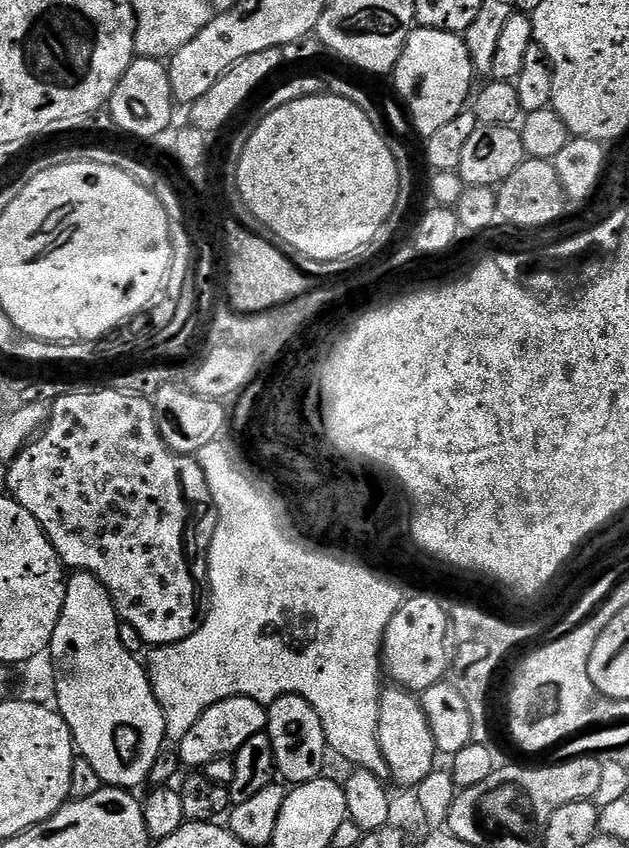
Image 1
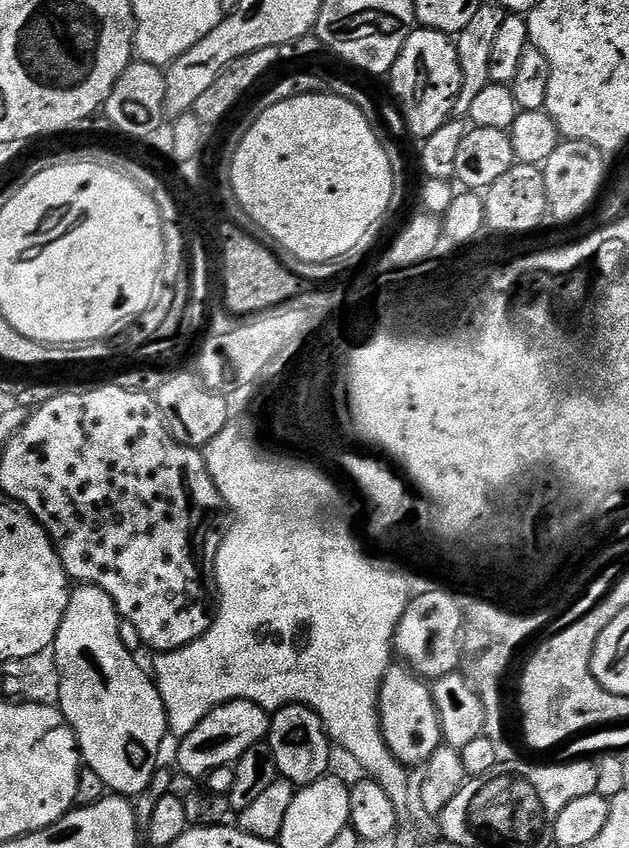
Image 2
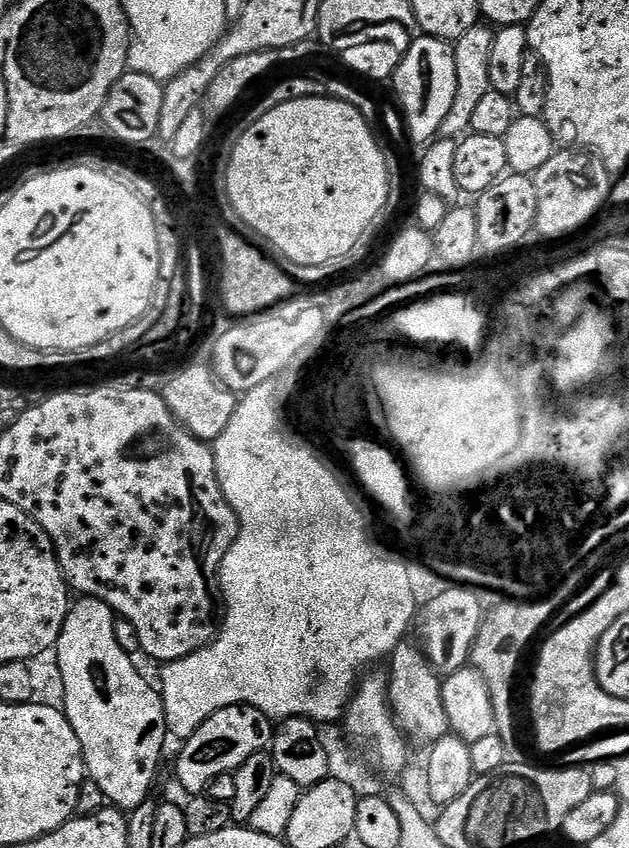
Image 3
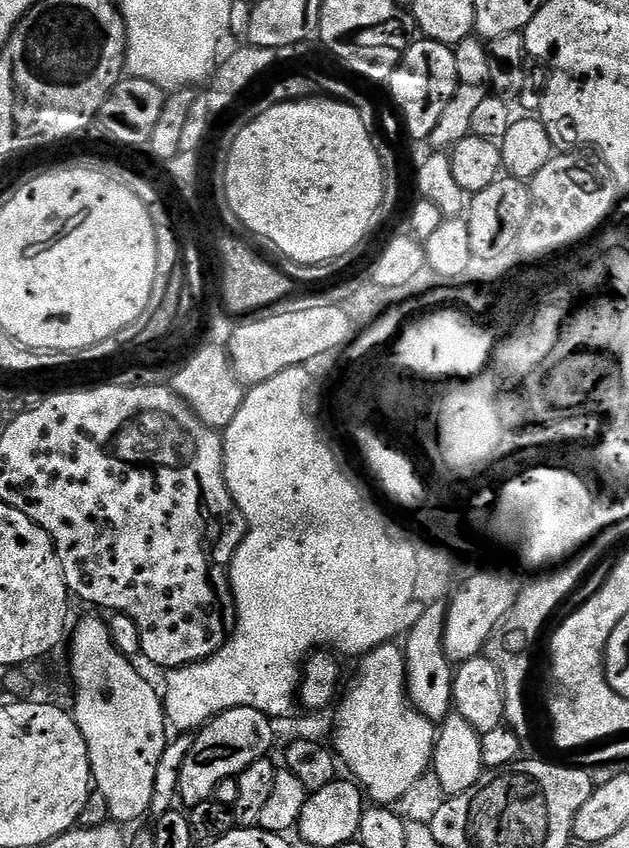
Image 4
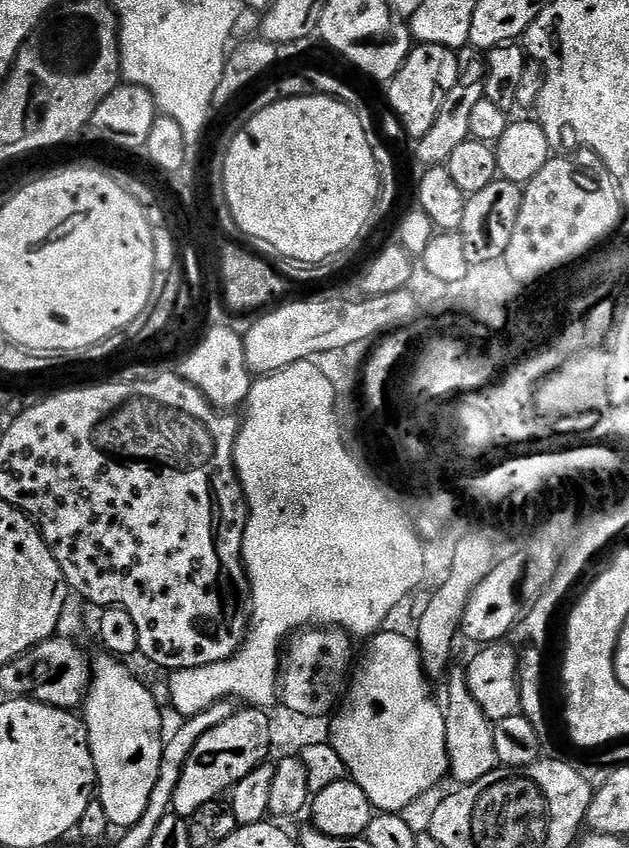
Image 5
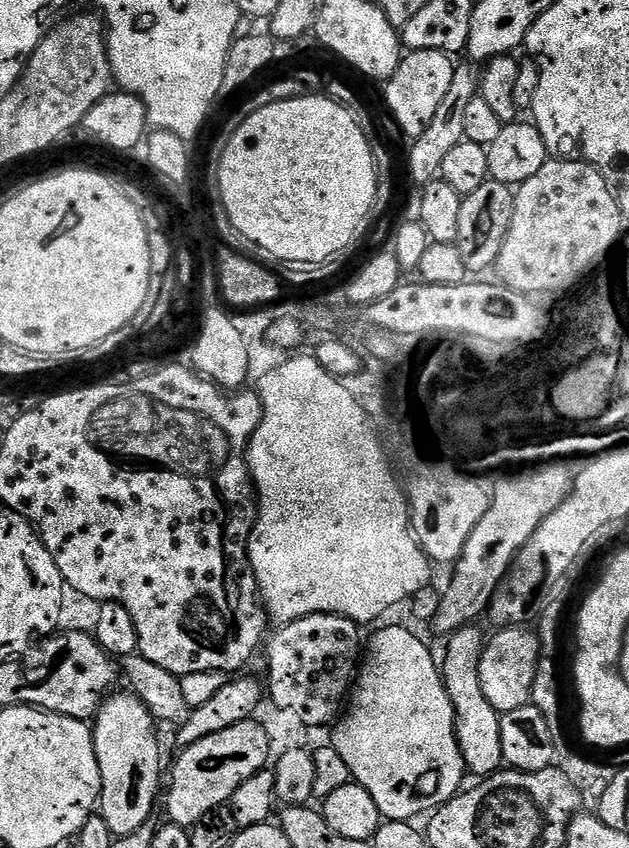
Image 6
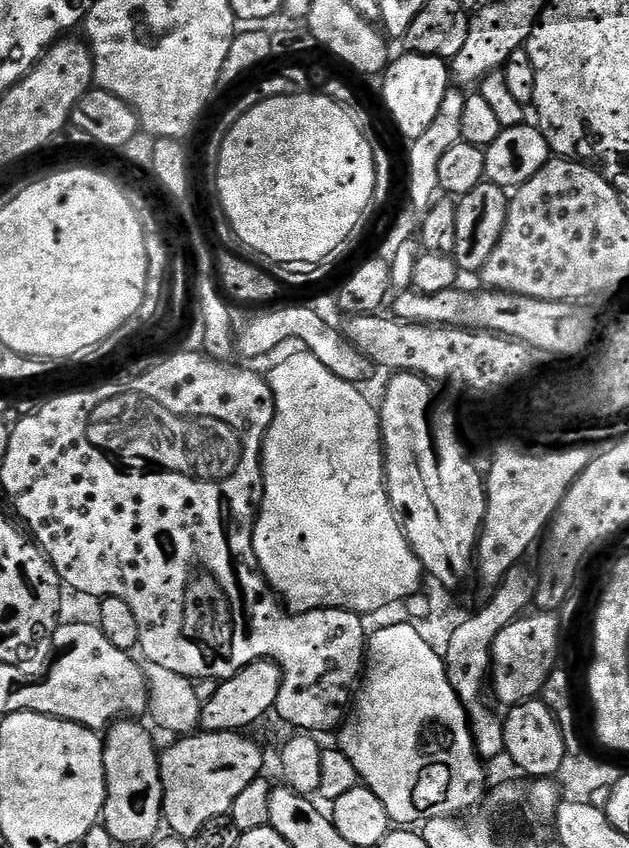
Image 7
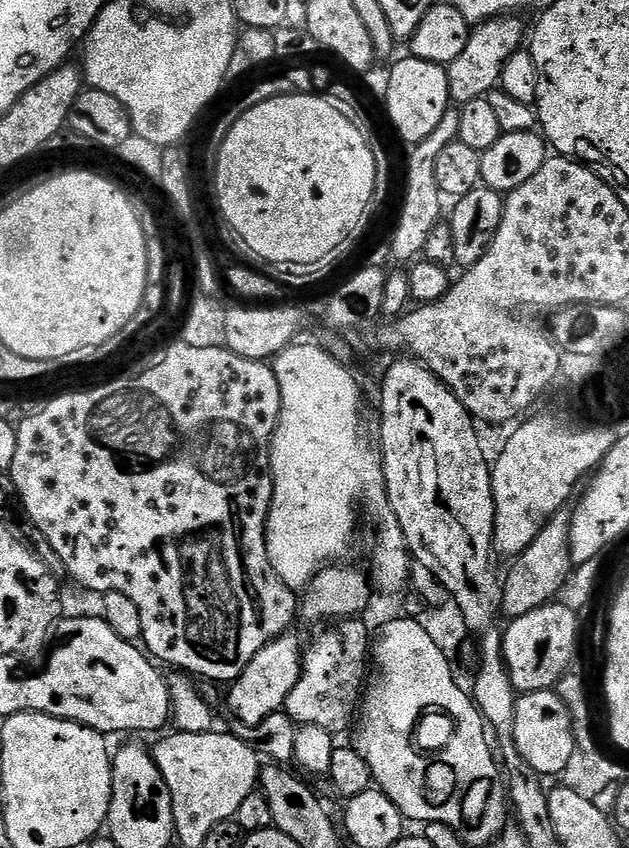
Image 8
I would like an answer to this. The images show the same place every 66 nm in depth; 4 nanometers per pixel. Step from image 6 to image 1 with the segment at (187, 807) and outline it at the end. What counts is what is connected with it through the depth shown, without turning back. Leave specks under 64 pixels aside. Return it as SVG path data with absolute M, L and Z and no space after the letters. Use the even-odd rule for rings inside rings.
M239 696L238 698L226 698L222 702L214 702L194 726L190 726L190 731L186 738L178 742L178 755L181 765L190 767L192 770L204 770L207 764L212 764L215 760L220 760L223 756L227 758L235 757L238 749L246 746L254 734L265 731L268 727L268 710L267 707L254 698Z

